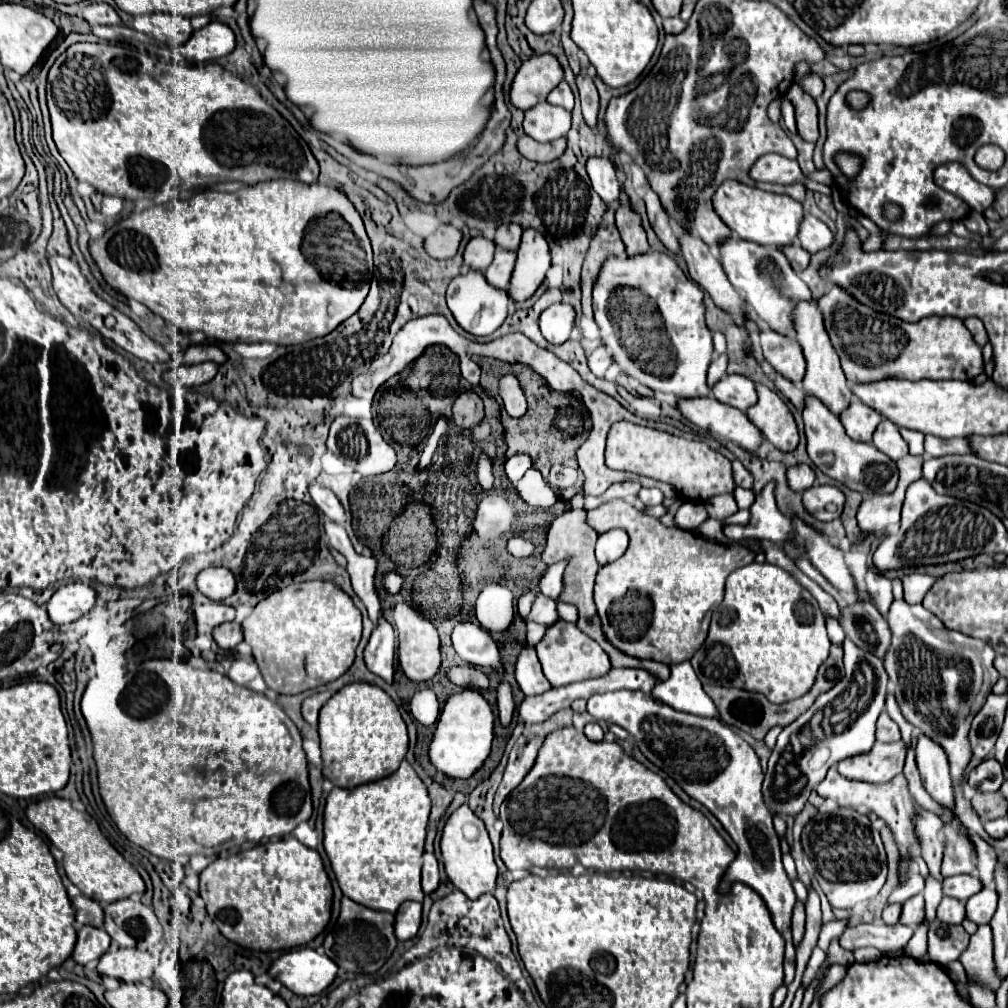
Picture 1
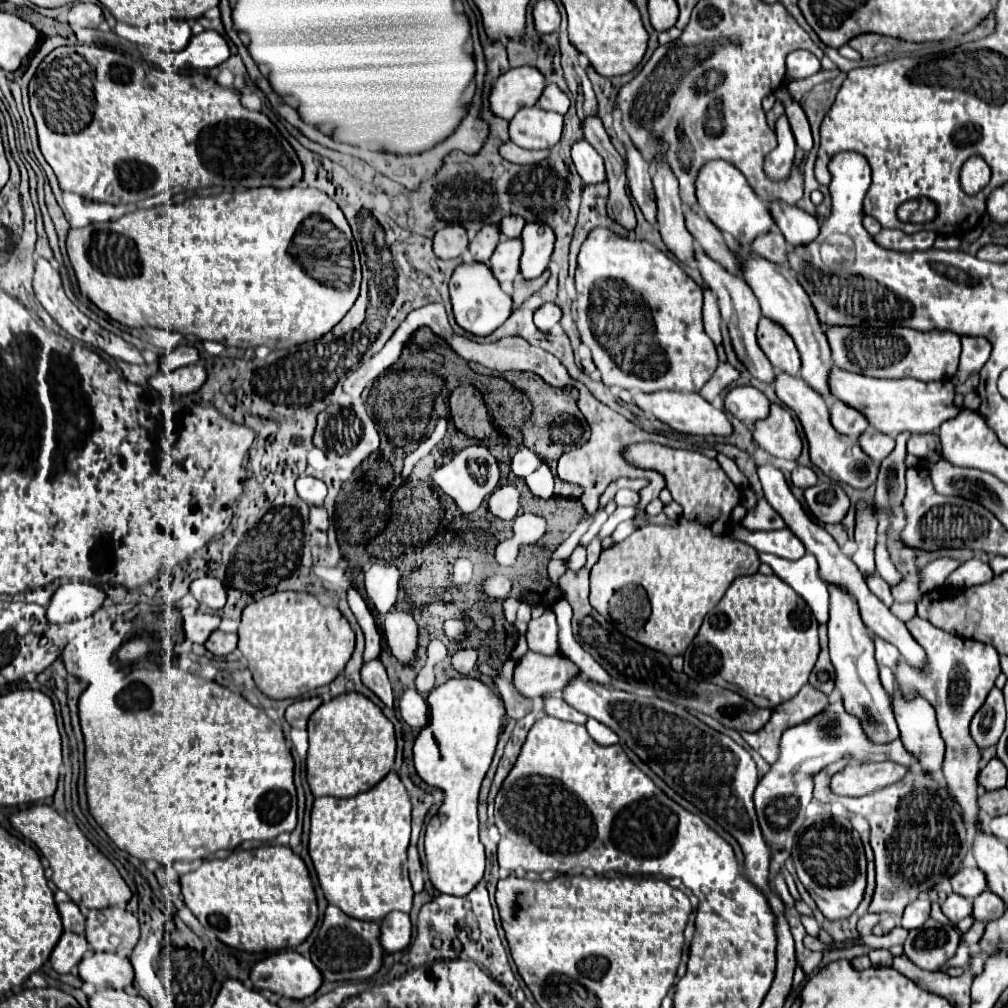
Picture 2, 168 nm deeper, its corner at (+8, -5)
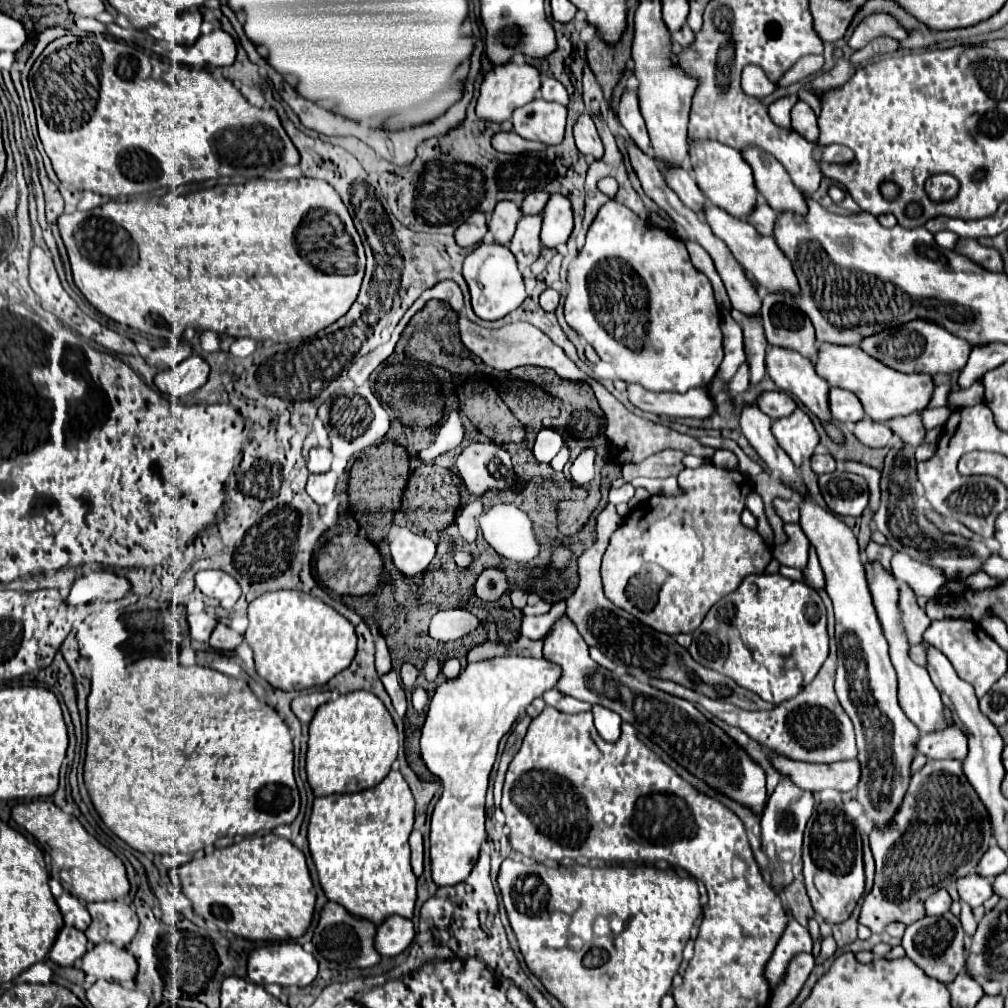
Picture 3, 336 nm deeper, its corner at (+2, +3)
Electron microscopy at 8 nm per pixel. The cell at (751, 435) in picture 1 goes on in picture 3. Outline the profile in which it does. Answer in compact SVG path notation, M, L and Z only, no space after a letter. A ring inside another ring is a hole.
M628 385L628 399L634 407L666 417L708 419L714 415L714 401L706 387L694 387L682 393L654 393L640 385Z

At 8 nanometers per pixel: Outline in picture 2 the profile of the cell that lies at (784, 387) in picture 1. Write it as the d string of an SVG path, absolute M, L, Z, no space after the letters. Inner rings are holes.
M694 251L694 257L696 257L696 265L698 265L698 271L700 271L702 279L718 295L718 305L720 305L720 311L722 311L722 319L728 325L732 345L736 349L738 359L746 365L746 369L756 379L772 385L772 377L776 375L774 367L770 365L770 361L766 359L766 355L762 353L762 349L758 347L758 341L756 341L756 327L758 327L758 319L760 319L760 305L756 301L756 295L752 293L752 289L748 289L748 283L740 275L728 273L720 263L710 259L704 251Z

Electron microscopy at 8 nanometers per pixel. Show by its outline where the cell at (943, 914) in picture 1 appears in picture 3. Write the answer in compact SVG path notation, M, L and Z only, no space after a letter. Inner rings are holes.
M970 873L970 875L962 877L962 879L958 879L956 887L958 887L958 893L960 893L960 901L970 905L972 909L980 907L986 899L992 897L990 881L976 875L976 873Z

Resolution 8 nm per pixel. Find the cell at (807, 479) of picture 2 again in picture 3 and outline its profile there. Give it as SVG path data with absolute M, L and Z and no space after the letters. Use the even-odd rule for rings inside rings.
M814 453L812 455L812 471L816 475L822 475L822 473L830 473L836 469L836 461L830 457L830 455L820 455L820 453Z

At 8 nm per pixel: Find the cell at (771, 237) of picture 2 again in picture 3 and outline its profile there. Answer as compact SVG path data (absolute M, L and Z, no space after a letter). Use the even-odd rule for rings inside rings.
M760 203L752 215L748 215L748 221L758 229L758 233L772 237L774 235L774 221L778 219L778 213L774 213L766 203Z

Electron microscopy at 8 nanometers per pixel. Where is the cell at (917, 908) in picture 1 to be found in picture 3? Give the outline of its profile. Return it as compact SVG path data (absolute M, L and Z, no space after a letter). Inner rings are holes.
M940 889L938 893L932 893L932 895L924 901L926 915L942 915L942 913L946 913L946 911L950 909L950 903L952 903L950 895L948 895L944 889Z

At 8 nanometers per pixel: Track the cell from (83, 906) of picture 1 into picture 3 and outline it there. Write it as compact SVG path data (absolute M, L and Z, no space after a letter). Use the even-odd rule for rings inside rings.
M64 891L58 899L56 899L60 911L62 911L62 917L64 917L64 923L70 925L70 927L76 927L80 931L84 931L88 925L90 925L90 913L86 909L86 905L76 899L72 893Z

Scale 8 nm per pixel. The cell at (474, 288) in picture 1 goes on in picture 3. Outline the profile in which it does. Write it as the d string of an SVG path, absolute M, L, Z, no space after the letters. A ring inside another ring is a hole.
M482 243L474 251L470 251L464 261L462 275L470 289L472 309L484 321L502 319L504 315L518 309L522 305L522 301L528 297L514 255L510 253L508 247L502 247L498 243L490 243L490 245Z

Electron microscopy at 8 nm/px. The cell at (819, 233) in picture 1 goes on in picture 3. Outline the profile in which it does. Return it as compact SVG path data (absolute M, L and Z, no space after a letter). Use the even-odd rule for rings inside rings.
M746 149L742 151L744 159L750 163L754 171L754 181L758 193L766 199L766 203L776 213L798 213L806 215L806 197L802 191L794 187L790 181L786 169L770 155L758 151L758 149Z

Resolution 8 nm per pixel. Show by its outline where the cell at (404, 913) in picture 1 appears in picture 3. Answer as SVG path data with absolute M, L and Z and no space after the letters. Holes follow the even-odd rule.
M388 917L382 925L378 925L376 933L376 949L384 957L394 957L402 953L414 939L414 923L406 917Z

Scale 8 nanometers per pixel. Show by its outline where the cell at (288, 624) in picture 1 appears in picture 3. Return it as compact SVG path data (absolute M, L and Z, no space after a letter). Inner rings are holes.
M270 591L260 595L248 605L250 625L246 629L246 641L254 651L256 671L266 679L274 689L282 691L302 691L308 687L320 687L328 683L334 675L344 671L356 655L356 633L354 625L338 611L330 609L324 601L310 597L304 591Z

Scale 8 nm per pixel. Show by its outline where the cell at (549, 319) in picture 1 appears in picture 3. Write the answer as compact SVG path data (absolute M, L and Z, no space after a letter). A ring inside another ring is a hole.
M546 289L546 291L540 295L540 305L542 305L544 311L554 313L556 307L558 307L558 291L554 291L554 289Z

